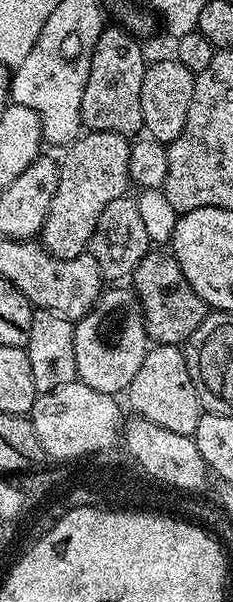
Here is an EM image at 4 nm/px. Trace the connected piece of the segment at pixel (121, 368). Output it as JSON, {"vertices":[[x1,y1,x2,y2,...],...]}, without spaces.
{"vertices":[[115,284,104,289,95,301,95,308,74,323,77,378,89,388,102,394,119,396,130,386,141,360,149,349,147,329,143,323,143,309,134,289]]}

